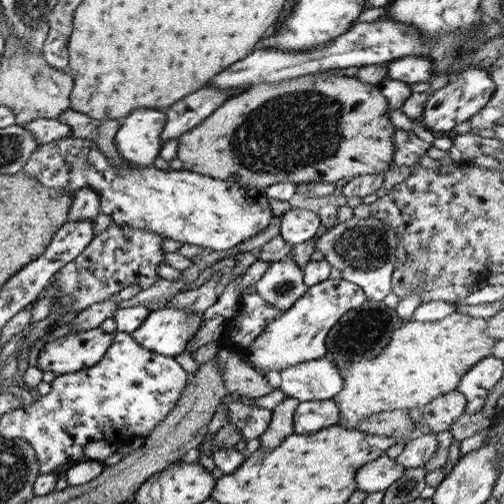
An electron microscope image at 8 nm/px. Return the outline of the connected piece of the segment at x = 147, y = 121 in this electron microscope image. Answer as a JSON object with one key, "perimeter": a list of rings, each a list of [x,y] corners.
{"perimeter":[[[165,109],[133,110],[121,120],[121,126],[115,137],[118,153],[132,163],[144,168],[152,166],[159,157],[161,133],[167,122]]]}

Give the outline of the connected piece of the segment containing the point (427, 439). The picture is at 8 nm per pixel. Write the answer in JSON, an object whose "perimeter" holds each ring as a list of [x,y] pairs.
{"perimeter":[[[434,433],[418,434],[406,442],[403,451],[396,461],[406,468],[423,467],[425,462],[432,460],[438,450],[438,441]]]}

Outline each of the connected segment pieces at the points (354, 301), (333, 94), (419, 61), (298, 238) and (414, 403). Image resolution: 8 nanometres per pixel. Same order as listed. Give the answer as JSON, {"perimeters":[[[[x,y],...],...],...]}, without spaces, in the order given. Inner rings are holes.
{"perimeters":[[[[342,277],[324,280],[308,290],[276,320],[267,324],[254,339],[254,344],[240,351],[240,357],[250,368],[264,372],[281,372],[284,368],[322,358],[326,354],[326,336],[344,314],[368,300],[362,287]]],[[[324,71],[324,74],[304,75],[275,83],[253,85],[244,90],[244,92],[226,99],[224,104],[210,114],[199,126],[196,126],[180,137],[178,139],[177,157],[184,164],[183,169],[189,172],[196,172],[204,176],[225,180],[225,182],[235,183],[242,187],[251,187],[263,191],[267,190],[270,186],[282,182],[290,182],[296,186],[303,183],[336,183],[338,180],[342,180],[342,178],[350,179],[366,174],[386,173],[391,169],[394,161],[396,148],[393,139],[394,134],[397,132],[397,129],[390,121],[388,108],[388,99],[382,95],[378,85],[360,82],[360,79],[356,76],[333,75]]],[[[402,56],[398,60],[386,62],[384,67],[386,67],[386,77],[409,85],[429,82],[434,76],[434,65],[428,57]]],[[[292,208],[278,218],[280,235],[292,245],[302,244],[313,238],[322,222],[316,213],[301,208]]],[[[456,310],[442,320],[420,322],[408,320],[392,333],[391,341],[376,358],[360,360],[350,364],[344,371],[344,386],[332,399],[340,408],[338,424],[341,427],[354,429],[362,419],[378,412],[399,409],[419,409],[428,405],[431,400],[457,390],[462,376],[478,364],[482,358],[490,356],[490,351],[498,340],[486,333],[487,318],[474,317]]]]}

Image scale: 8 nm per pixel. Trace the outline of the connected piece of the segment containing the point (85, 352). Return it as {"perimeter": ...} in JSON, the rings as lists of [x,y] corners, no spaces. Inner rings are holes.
{"perimeter":[[[98,327],[54,339],[40,349],[36,367],[55,376],[90,368],[106,354],[113,338]]]}

